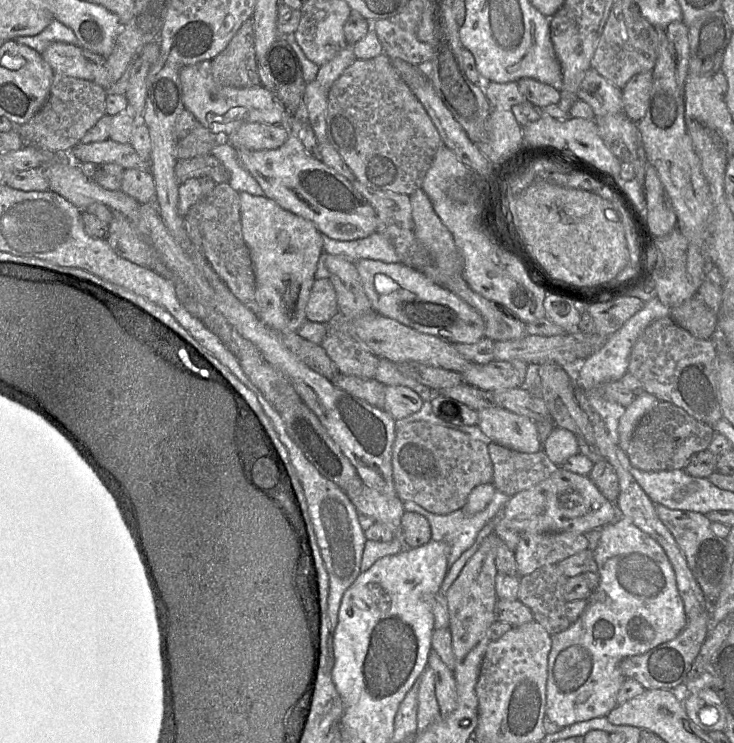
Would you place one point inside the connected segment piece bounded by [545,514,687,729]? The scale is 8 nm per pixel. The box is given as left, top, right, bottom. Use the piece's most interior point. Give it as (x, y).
(636, 607)

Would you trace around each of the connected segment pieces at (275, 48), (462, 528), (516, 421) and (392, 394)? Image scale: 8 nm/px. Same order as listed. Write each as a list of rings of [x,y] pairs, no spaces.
[[[280,36],[257,61],[260,83],[273,93],[290,116],[299,106],[306,89],[299,58]]]
[[[496,490],[488,506],[474,515],[469,515],[463,510],[449,514],[434,514],[412,501],[405,501],[403,508],[405,512],[424,516],[430,523],[432,540],[444,541],[449,545],[449,569],[461,554],[473,545],[479,531],[502,511],[509,498]]]
[[[498,405],[478,411],[478,426],[490,440],[520,453],[542,450],[535,423]]]
[[[387,385],[383,409],[398,421],[419,411],[424,401],[425,399],[406,386]]]

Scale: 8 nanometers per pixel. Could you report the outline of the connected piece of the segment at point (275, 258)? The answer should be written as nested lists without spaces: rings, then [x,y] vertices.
[[[239,192],[242,235],[249,249],[255,275],[254,302],[248,306],[276,332],[296,332],[306,321],[305,307],[315,280],[317,261],[322,254],[322,236],[313,222],[280,207],[266,196]]]

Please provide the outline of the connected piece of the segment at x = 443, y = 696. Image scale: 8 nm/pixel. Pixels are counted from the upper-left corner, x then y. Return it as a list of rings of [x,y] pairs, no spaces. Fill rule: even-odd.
[[[433,649],[429,653],[428,667],[434,671],[435,695],[440,715],[445,717],[457,706],[457,687],[453,671],[446,666]]]

